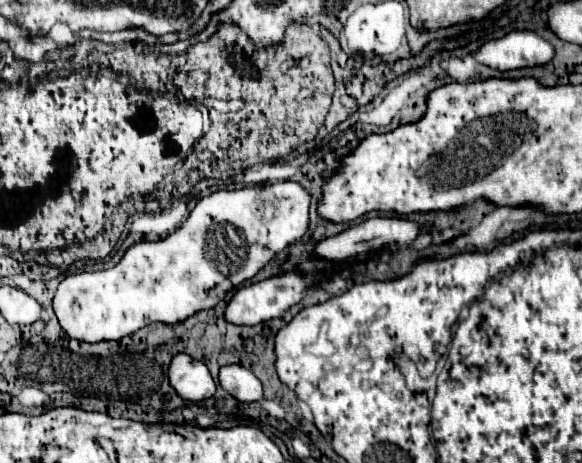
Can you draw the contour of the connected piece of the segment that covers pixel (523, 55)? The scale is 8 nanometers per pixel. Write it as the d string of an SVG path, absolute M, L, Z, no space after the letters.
M515 30L499 40L489 40L473 54L477 62L501 72L543 66L553 56L555 48L531 30Z

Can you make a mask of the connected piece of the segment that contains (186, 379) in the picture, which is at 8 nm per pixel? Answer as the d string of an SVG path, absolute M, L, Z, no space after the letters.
M177 354L169 366L169 384L183 400L201 402L215 394L215 382L207 366L187 354Z

